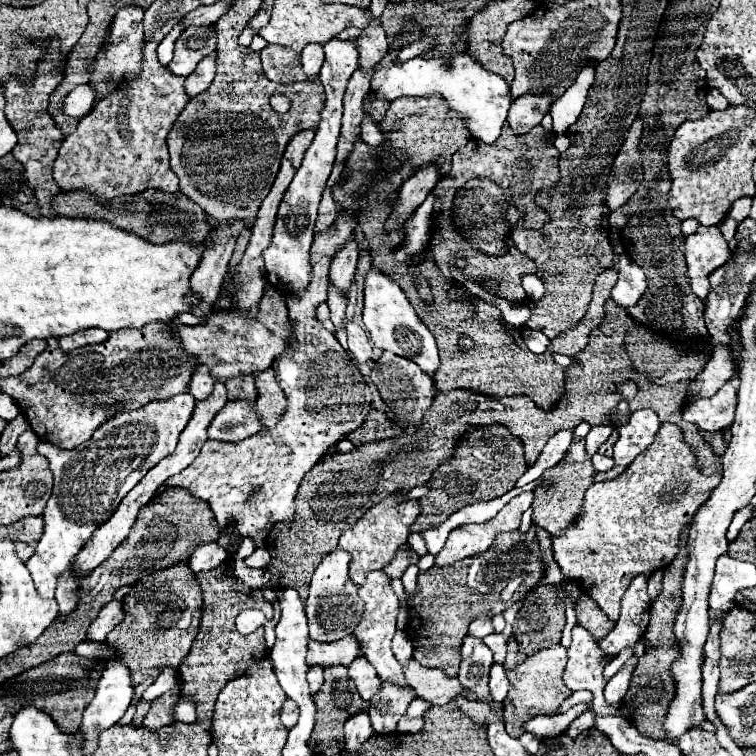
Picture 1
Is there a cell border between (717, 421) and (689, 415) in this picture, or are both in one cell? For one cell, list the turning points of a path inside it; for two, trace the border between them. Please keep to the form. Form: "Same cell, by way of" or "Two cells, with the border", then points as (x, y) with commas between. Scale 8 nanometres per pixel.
Same cell, by way of (705, 416)

